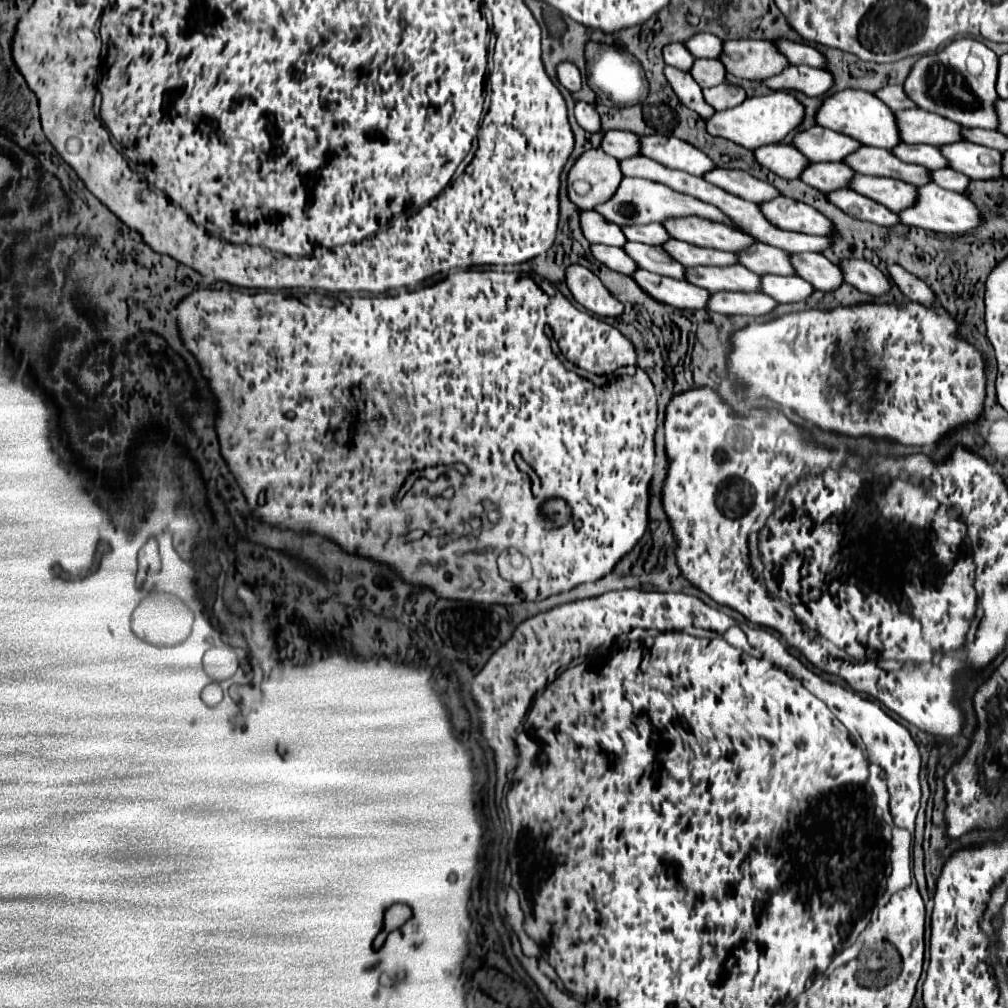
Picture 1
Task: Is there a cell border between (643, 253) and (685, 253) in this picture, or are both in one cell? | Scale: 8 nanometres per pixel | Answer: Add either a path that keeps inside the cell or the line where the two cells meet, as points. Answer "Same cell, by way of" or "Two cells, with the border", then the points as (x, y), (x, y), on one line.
Two cells, with the border (662, 246), (673, 258), (677, 259), (677, 262), (681, 262), (681, 264), (683, 264), (683, 266), (686, 266), (687, 268)

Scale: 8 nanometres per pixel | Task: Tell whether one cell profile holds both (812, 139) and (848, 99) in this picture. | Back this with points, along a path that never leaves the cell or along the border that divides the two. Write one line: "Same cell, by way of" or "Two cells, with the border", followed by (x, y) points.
Two cells, with the border (817, 125), (850, 136), (864, 145)

